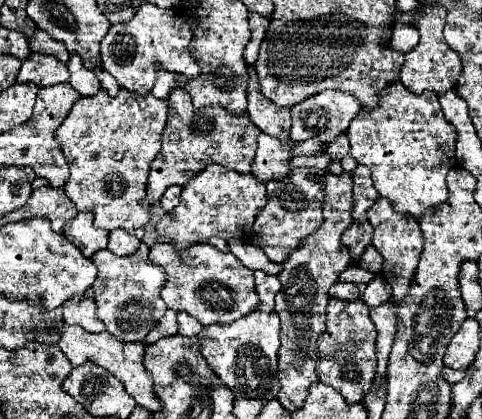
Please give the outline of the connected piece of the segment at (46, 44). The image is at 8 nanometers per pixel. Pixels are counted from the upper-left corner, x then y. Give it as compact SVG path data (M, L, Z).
M36 29L34 39L30 39L30 51L32 53L44 53L44 55L54 55L58 61L68 63L70 53L66 51L66 45L60 41L54 41L52 37L46 35L46 31Z

